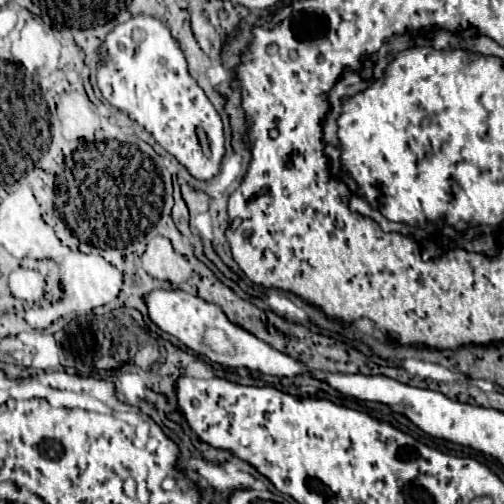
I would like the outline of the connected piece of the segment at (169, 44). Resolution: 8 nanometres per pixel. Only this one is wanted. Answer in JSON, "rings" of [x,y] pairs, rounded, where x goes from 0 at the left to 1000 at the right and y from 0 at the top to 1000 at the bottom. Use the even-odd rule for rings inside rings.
{"rings":[[[270,30],[230,50],[198,89],[190,161],[206,196],[286,252],[377,347],[409,359],[433,343],[444,312],[440,240],[377,149],[357,85],[321,42]]]}

